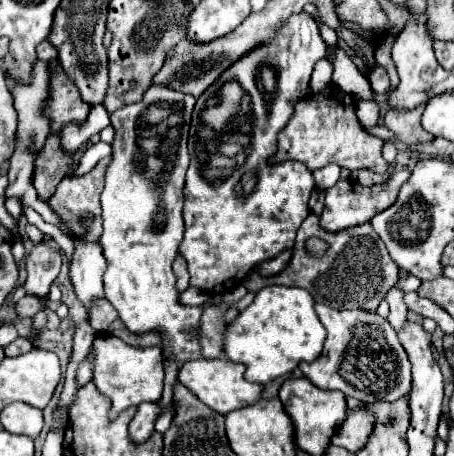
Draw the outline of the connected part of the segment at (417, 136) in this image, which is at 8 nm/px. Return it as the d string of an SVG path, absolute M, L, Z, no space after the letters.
M423 104L411 108L409 112L389 110L385 114L385 126L391 128L397 134L397 138L407 146L413 142L429 142L433 140L433 136L421 128L421 112L423 112Z

